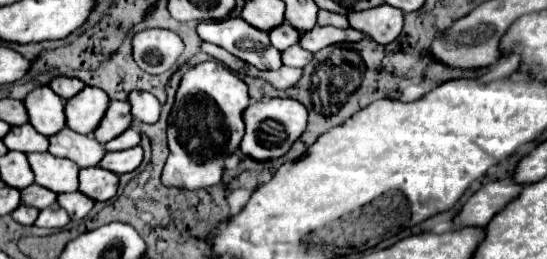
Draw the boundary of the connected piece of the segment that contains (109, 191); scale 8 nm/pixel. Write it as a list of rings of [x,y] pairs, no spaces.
[[[100,166],[80,170],[80,192],[92,200],[110,200],[116,196],[118,176]]]

